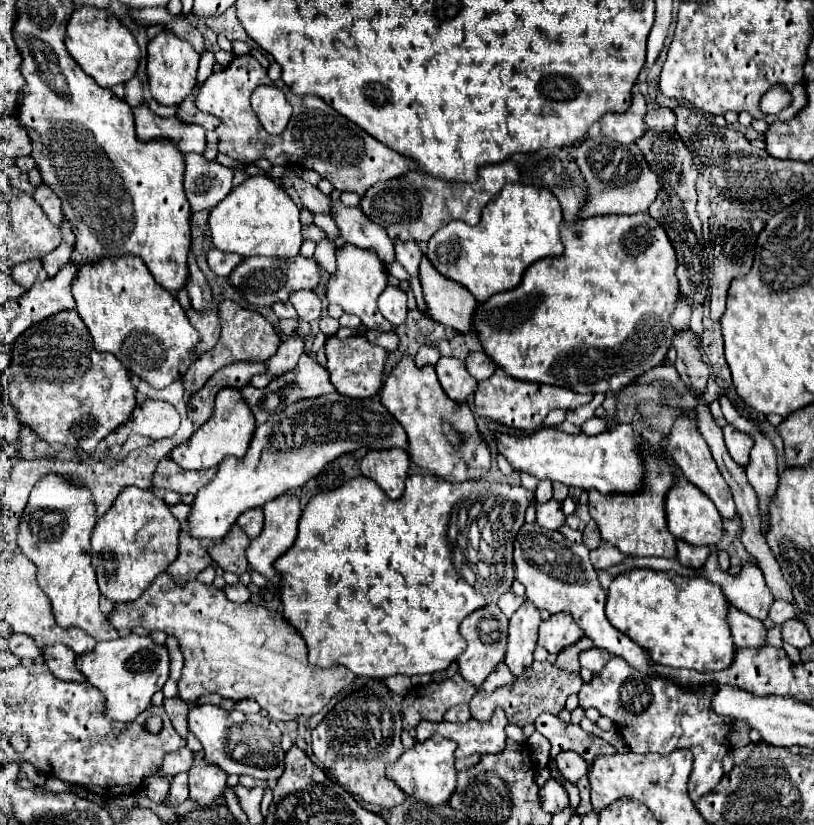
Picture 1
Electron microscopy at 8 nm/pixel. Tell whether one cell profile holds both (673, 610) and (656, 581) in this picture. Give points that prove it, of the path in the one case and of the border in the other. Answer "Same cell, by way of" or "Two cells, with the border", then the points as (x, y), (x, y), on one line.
Same cell, by way of (669, 591)

